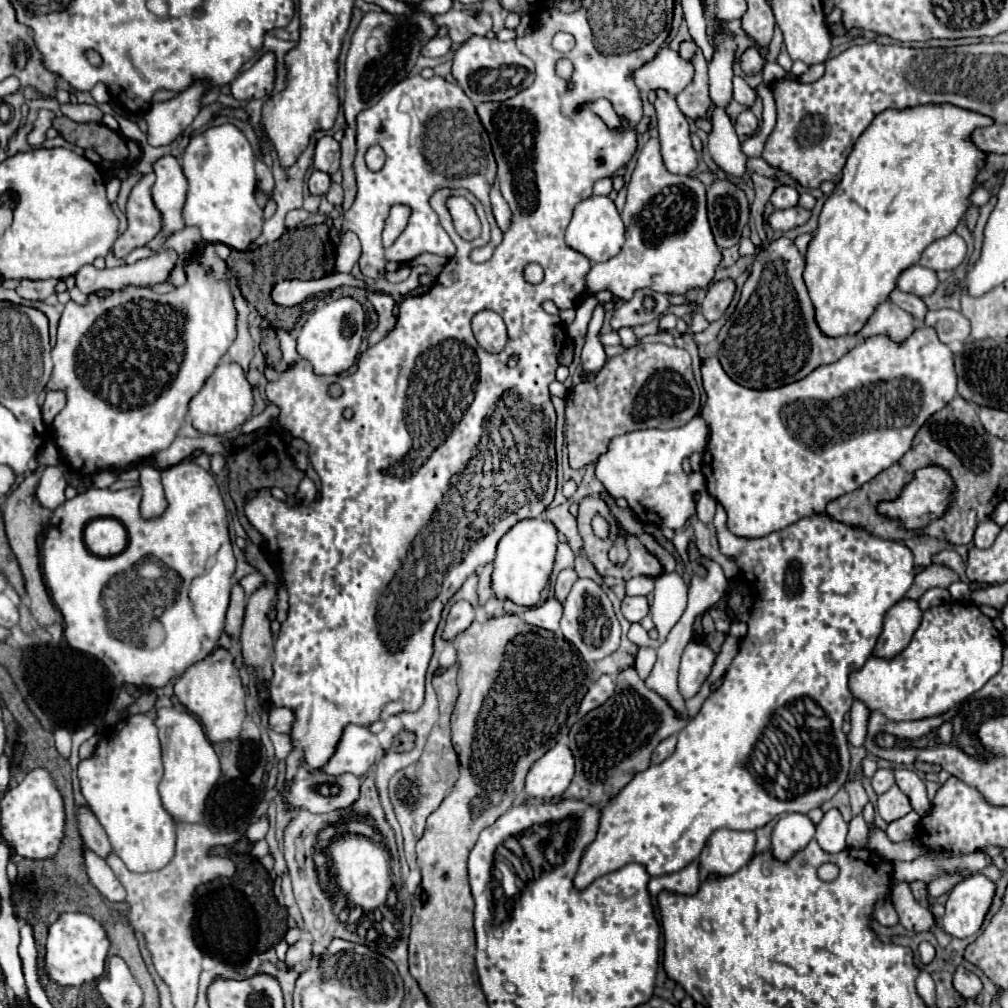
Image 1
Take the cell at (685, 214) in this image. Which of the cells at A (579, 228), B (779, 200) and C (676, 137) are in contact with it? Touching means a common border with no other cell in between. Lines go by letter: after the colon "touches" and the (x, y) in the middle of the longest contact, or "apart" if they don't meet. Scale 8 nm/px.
A: touches (621, 247)
B: apart
C: touches (663, 161)

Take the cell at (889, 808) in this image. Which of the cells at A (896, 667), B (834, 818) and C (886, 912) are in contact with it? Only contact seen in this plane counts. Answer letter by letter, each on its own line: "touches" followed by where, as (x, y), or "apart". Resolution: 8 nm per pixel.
A: apart
B: apart
C: apart

